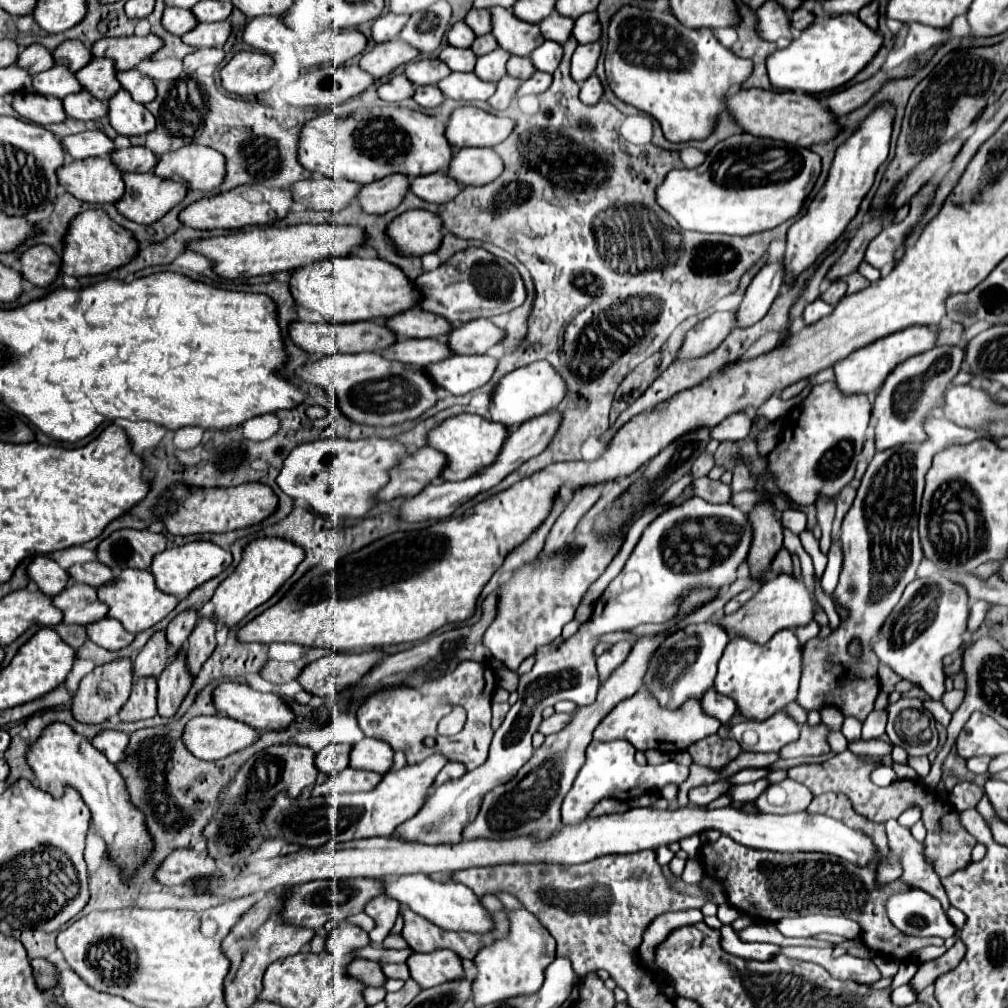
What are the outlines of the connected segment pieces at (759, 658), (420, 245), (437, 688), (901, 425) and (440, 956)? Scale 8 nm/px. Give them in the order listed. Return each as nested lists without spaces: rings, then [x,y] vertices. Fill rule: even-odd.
[[[783,629],[773,635],[769,643],[755,643],[747,637],[733,637],[719,661],[715,687],[721,695],[735,699],[737,709],[745,719],[763,721],[795,701],[803,665],[803,647],[795,629]]]
[[[411,209],[389,223],[387,237],[399,257],[423,257],[441,245],[441,219],[435,213]]]
[[[461,661],[453,673],[433,679],[423,687],[395,687],[389,691],[379,691],[363,701],[357,711],[359,727],[365,737],[381,739],[391,745],[393,751],[403,751],[407,765],[421,763],[429,755],[445,755],[447,761],[459,761],[467,771],[477,769],[487,761],[487,751],[493,739],[491,727],[491,695],[495,691],[495,671],[487,663]],[[453,705],[459,705],[467,711],[467,721],[461,733],[455,737],[439,737],[437,723],[451,713]]]
[[[943,345],[943,347],[933,347],[925,353],[919,353],[915,357],[911,357],[907,363],[901,363],[897,369],[891,371],[891,375],[885,379],[875,403],[873,403],[873,417],[877,419],[875,425],[875,445],[877,451],[901,445],[901,443],[917,443],[925,439],[925,431],[921,427],[923,419],[933,411],[933,407],[941,405],[943,401],[943,393],[947,389],[947,385],[951,383],[951,379],[957,375],[957,371],[961,369],[961,357],[965,355],[965,351],[961,353],[961,347],[953,347],[953,345]]]
[[[431,951],[429,955],[425,953],[411,953],[407,959],[411,979],[421,987],[435,987],[447,981],[455,979],[465,979],[461,959],[453,951]]]

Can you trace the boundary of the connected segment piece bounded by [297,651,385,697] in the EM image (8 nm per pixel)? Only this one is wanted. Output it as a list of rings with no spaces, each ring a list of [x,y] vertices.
[[[331,653],[317,661],[311,661],[297,683],[315,697],[337,697],[339,691],[357,683],[383,653]]]

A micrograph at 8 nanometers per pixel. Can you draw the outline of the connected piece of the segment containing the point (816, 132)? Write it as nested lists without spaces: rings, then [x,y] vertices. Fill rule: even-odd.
[[[739,89],[733,95],[727,95],[725,109],[733,115],[737,125],[751,135],[757,137],[773,137],[785,139],[787,143],[811,147],[813,143],[825,143],[833,139],[839,131],[837,119],[829,115],[829,111],[807,93],[793,91],[765,91],[765,89]]]

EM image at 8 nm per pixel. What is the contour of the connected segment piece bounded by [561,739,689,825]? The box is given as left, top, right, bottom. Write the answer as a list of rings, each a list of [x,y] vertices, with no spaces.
[[[621,739],[617,741],[591,741],[587,747],[587,761],[581,767],[571,791],[565,795],[561,805],[561,817],[565,823],[579,823],[587,817],[587,813],[593,809],[597,801],[603,797],[629,801],[635,795],[651,791],[661,791],[665,785],[675,783],[681,785],[689,777],[689,767],[681,765],[677,761],[667,761],[661,765],[639,765],[635,761],[635,749],[631,743],[625,743]]]

